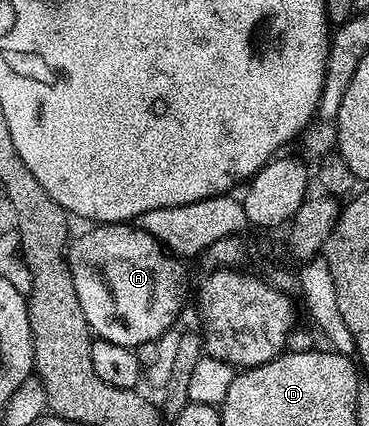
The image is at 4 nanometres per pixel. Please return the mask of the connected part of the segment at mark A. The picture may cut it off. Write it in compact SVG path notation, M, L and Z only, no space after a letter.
M98 223L69 242L68 258L76 296L95 338L134 349L157 341L160 335L175 328L174 320L186 293L186 269L182 266L185 264L152 235L135 229L130 223Z

